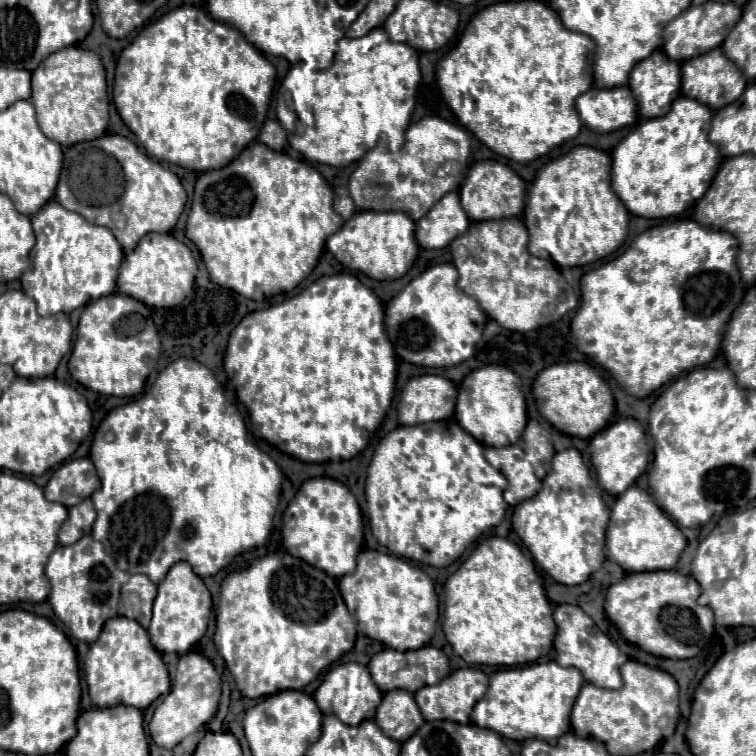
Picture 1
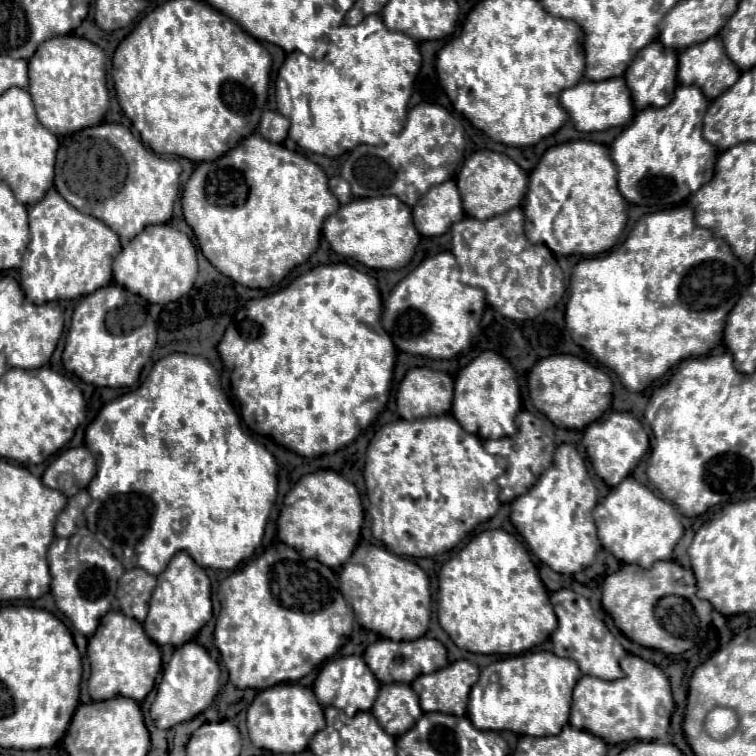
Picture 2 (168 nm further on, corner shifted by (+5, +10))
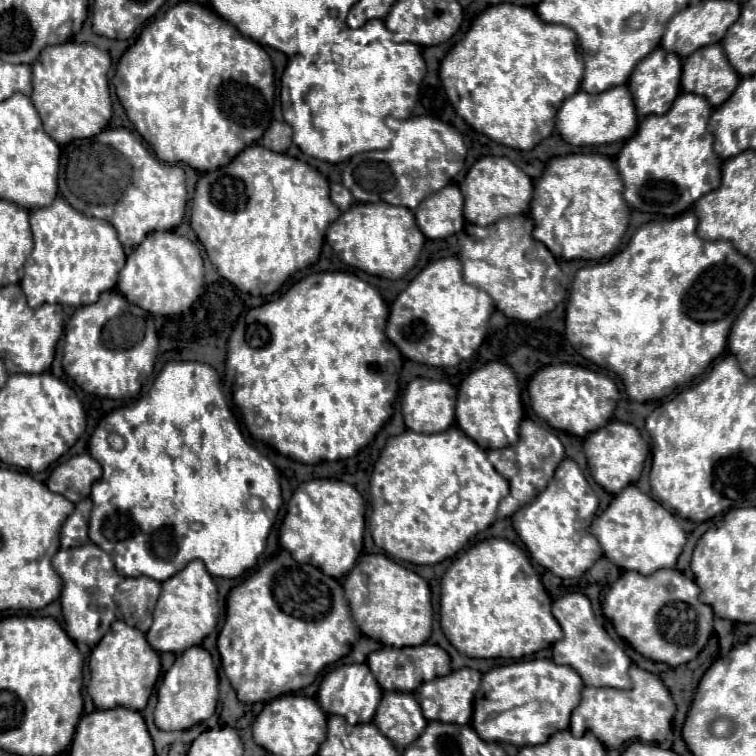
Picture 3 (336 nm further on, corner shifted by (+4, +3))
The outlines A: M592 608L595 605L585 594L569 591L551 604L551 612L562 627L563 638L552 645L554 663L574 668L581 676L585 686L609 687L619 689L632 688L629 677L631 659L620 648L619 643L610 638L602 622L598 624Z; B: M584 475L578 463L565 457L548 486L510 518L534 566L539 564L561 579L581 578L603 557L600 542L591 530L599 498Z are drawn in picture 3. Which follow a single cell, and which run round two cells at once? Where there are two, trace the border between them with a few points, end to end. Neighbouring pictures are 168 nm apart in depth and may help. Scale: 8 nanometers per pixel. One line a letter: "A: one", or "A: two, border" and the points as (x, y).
A: one
B: one

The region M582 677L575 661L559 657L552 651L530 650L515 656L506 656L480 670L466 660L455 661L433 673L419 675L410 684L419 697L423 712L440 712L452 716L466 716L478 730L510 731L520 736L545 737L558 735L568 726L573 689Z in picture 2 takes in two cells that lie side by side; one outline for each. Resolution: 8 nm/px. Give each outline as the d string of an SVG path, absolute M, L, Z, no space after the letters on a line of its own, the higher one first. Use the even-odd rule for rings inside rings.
M530 650L515 656L506 656L480 670L479 679L473 685L468 698L466 718L478 730L510 731L520 736L545 737L558 735L568 726L573 689L582 677L575 661L559 657L552 651Z
M466 660L455 661L433 673L419 675L410 684L419 697L423 712L466 716L471 689L480 668Z

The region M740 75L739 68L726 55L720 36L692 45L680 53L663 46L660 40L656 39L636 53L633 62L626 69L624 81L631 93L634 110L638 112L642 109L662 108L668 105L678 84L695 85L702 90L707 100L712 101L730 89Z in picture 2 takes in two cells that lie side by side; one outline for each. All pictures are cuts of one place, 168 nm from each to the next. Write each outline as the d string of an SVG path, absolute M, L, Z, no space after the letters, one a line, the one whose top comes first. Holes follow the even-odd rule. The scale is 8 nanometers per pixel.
M720 36L692 45L678 54L678 84L695 85L707 100L730 89L741 72L726 55Z
M658 39L636 53L624 74L636 112L648 108L662 108L671 102L675 88L678 87L678 54L674 49L663 46Z

